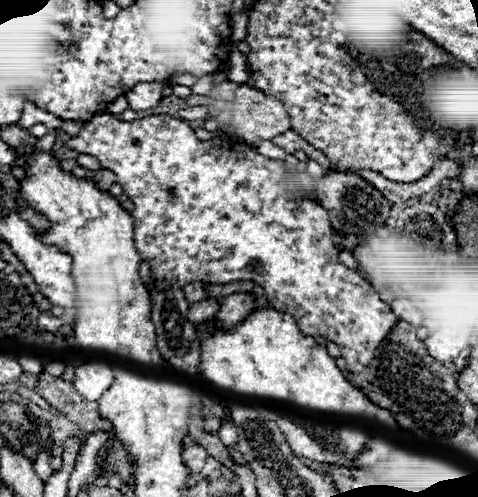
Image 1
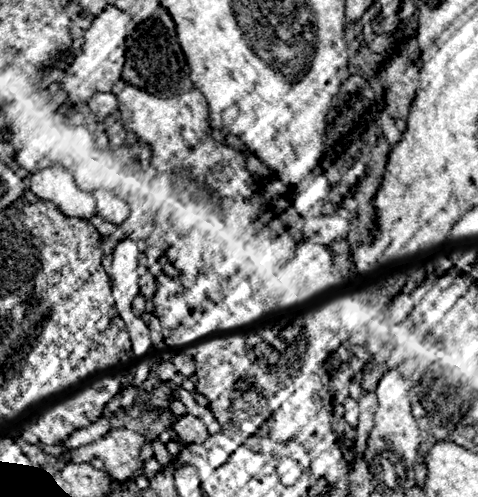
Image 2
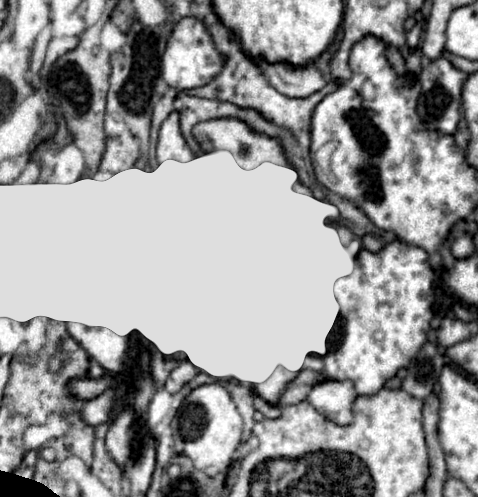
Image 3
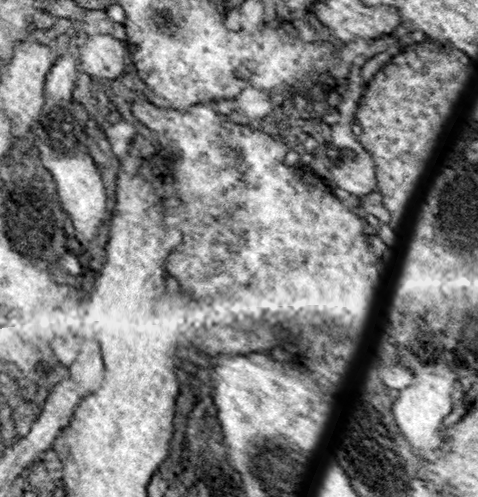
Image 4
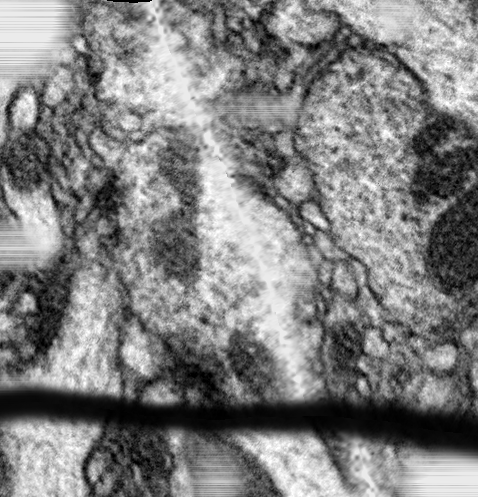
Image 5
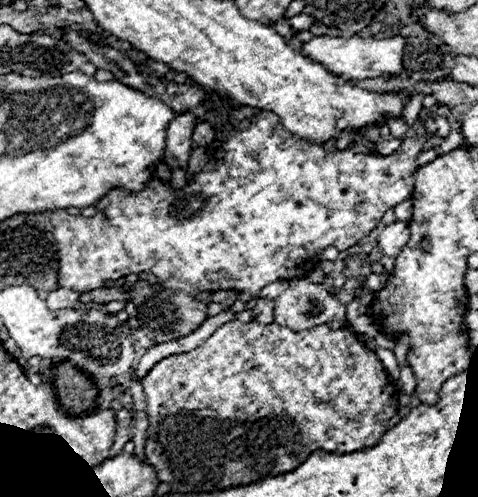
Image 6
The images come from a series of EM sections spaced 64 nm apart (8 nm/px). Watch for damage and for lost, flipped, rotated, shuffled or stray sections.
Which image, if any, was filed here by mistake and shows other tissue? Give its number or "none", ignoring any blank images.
3

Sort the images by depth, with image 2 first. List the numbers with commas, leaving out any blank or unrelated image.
2, 5, 4, 6, 1

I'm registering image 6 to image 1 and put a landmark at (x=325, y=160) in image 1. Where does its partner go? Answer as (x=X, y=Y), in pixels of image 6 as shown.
(x=225, y=324)

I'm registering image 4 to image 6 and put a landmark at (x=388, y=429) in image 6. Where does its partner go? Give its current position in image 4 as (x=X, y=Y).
(x=442, y=47)

